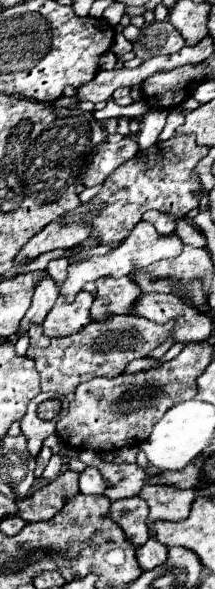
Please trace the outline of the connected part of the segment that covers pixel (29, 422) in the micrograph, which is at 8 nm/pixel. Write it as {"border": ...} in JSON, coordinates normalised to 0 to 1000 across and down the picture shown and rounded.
{"border":[[[186,666],[186,669],[140,683],[121,706],[93,713],[102,737],[112,737],[121,747],[130,747],[130,767],[140,767],[149,778],[177,774],[205,744],[223,744],[233,737],[251,737],[251,730],[260,730],[260,716],[270,716],[260,710],[251,710],[251,713],[186,713],[186,710],[177,710],[177,699],[167,699],[177,689],[186,689],[205,679],[233,679],[233,676],[279,679],[279,686],[288,686],[279,703],[307,703],[316,679],[307,679],[298,672],[279,672],[279,669],[233,669],[233,666]]]}

